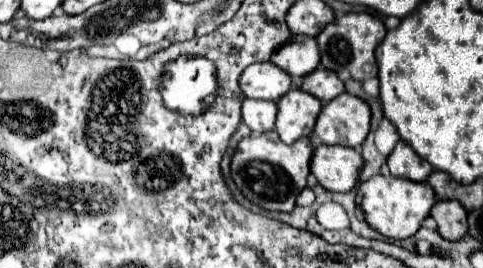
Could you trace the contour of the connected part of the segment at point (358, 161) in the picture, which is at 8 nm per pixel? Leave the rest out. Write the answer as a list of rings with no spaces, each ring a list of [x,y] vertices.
[[[322,144],[322,146],[318,146],[314,150],[310,170],[318,178],[318,184],[324,186],[326,190],[332,190],[332,192],[348,192],[348,190],[352,190],[356,186],[362,166],[364,166],[364,160],[362,160],[362,156],[360,156],[358,150],[346,148],[346,146],[324,146]]]

